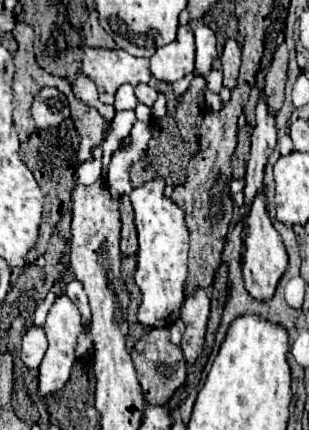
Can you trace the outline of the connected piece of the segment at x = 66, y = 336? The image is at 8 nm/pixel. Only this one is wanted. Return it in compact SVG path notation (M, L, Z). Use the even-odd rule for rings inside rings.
M66 295L60 297L52 305L48 319L46 319L46 325L44 325L46 337L48 337L48 351L46 351L40 367L38 367L38 395L40 397L48 397L66 385L70 371L72 371L72 365L76 361L74 347L76 347L76 339L80 335L80 327L82 327L82 319L80 319L78 309L74 307L74 303Z

